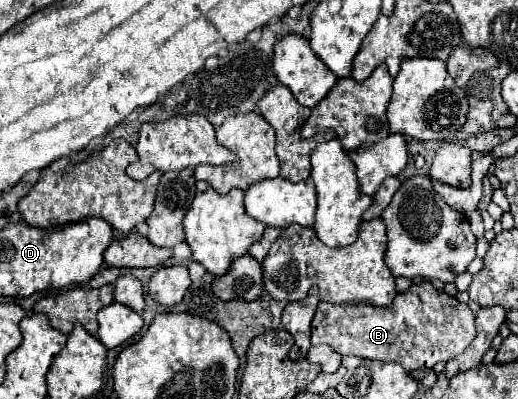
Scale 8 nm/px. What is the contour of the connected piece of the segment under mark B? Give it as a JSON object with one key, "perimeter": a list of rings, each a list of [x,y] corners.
{"perimeter":[[[428,281],[422,285],[412,285],[408,291],[398,293],[390,307],[374,307],[374,305],[334,305],[334,303],[318,303],[314,321],[312,321],[312,345],[330,345],[340,355],[358,355],[364,359],[384,361],[384,363],[400,363],[406,371],[414,369],[432,369],[438,361],[448,361],[460,355],[476,337],[474,329],[474,313],[466,303],[460,303],[456,297],[450,297],[444,291],[436,291]]]}

